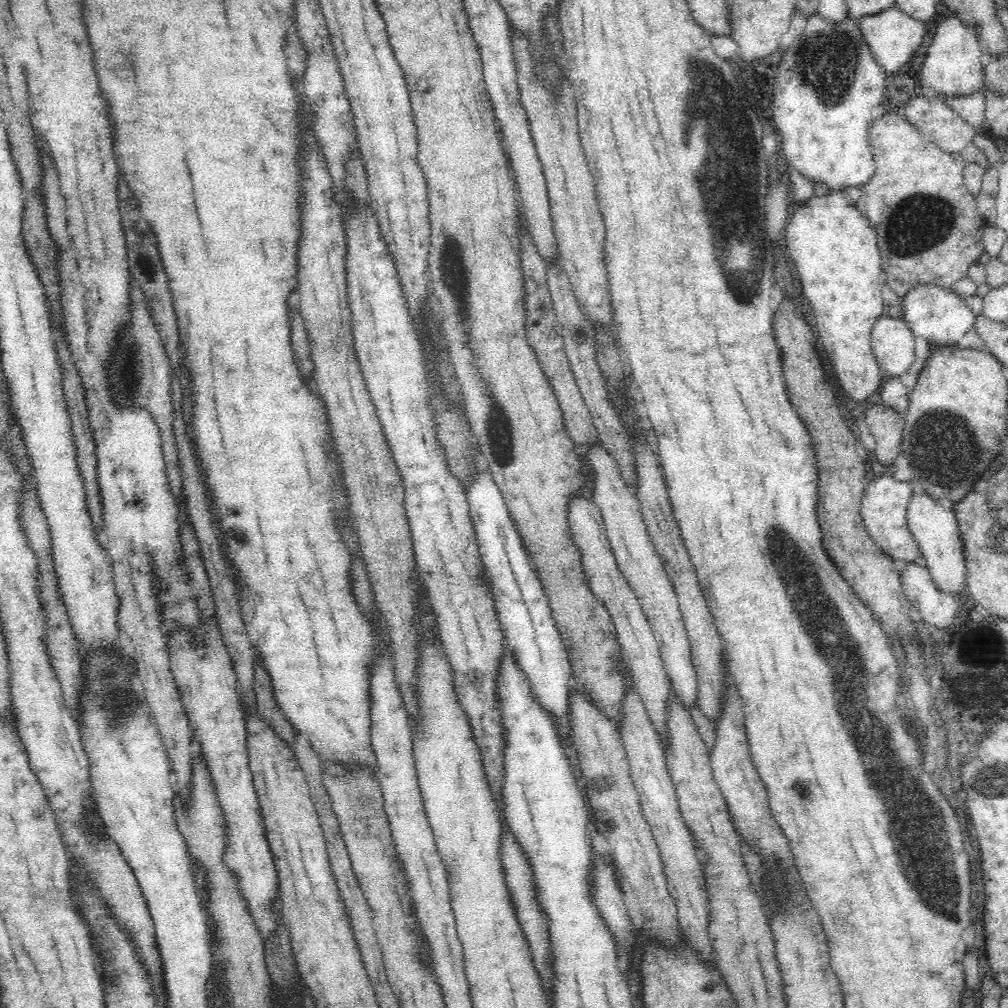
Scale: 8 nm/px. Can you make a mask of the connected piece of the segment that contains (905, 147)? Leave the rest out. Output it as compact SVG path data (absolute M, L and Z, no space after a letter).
M899 109L898 114L896 114L896 112L890 112L890 114L884 114L880 120L876 120L876 122L872 121L868 128L868 140L876 164L874 164L874 174L872 174L872 178L870 178L866 184L863 184L861 188L861 195L856 201L856 205L876 231L876 238L878 238L876 242L878 242L877 247L881 255L884 286L892 289L900 298L906 296L912 288L922 284L951 288L956 282L959 282L960 279L967 276L970 266L977 263L980 254L985 252L982 234L984 234L984 228L987 227L988 222L978 213L978 209L976 209L978 208L976 199L968 192L966 185L964 185L962 172L964 172L964 166L967 165L967 162L961 153L950 154L940 149L937 144L934 144L934 142L926 138L917 128L914 128L914 126L905 119Z

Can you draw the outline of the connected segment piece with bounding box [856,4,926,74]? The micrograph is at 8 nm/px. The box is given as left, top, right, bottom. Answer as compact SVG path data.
M892 4L878 14L868 14L856 20L863 37L871 48L872 55L880 66L888 72L896 72L902 64L908 62L911 54L915 53L922 44L926 28L922 20L916 20L906 14L898 5Z

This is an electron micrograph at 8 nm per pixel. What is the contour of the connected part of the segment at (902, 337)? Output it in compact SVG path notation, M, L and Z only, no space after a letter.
M886 313L872 326L870 346L882 373L888 374L889 377L900 377L910 368L912 362L914 362L913 335L904 320L894 320Z

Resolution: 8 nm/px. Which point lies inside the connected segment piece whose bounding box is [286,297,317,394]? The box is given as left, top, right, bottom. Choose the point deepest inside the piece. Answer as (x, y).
(299, 341)

